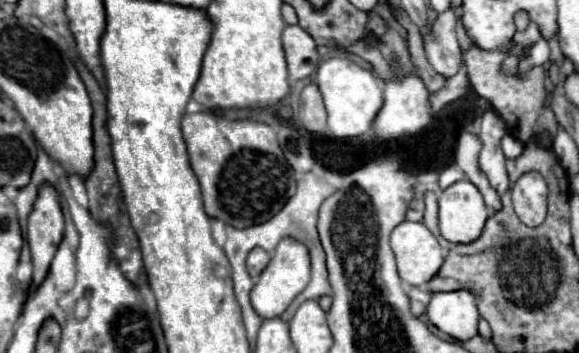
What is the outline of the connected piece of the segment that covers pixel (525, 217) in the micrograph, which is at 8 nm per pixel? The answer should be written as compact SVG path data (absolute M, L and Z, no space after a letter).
M534 172L524 174L512 188L512 204L518 218L526 226L540 226L546 214L546 194L548 186L544 180L534 176Z

